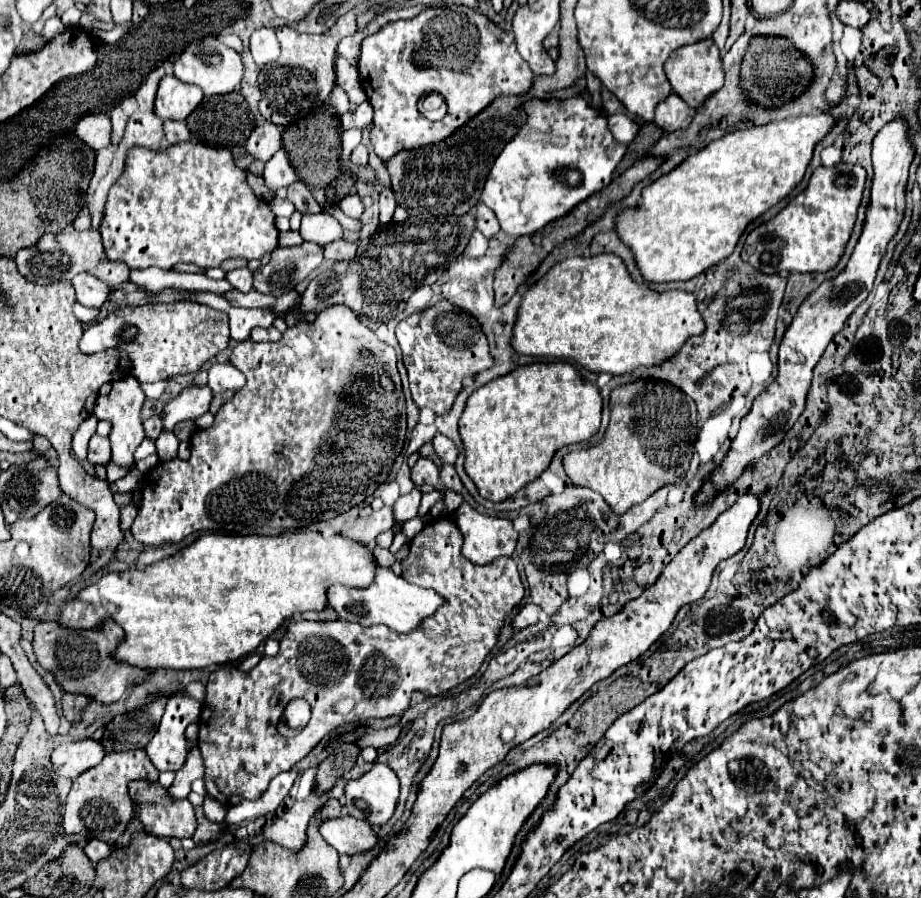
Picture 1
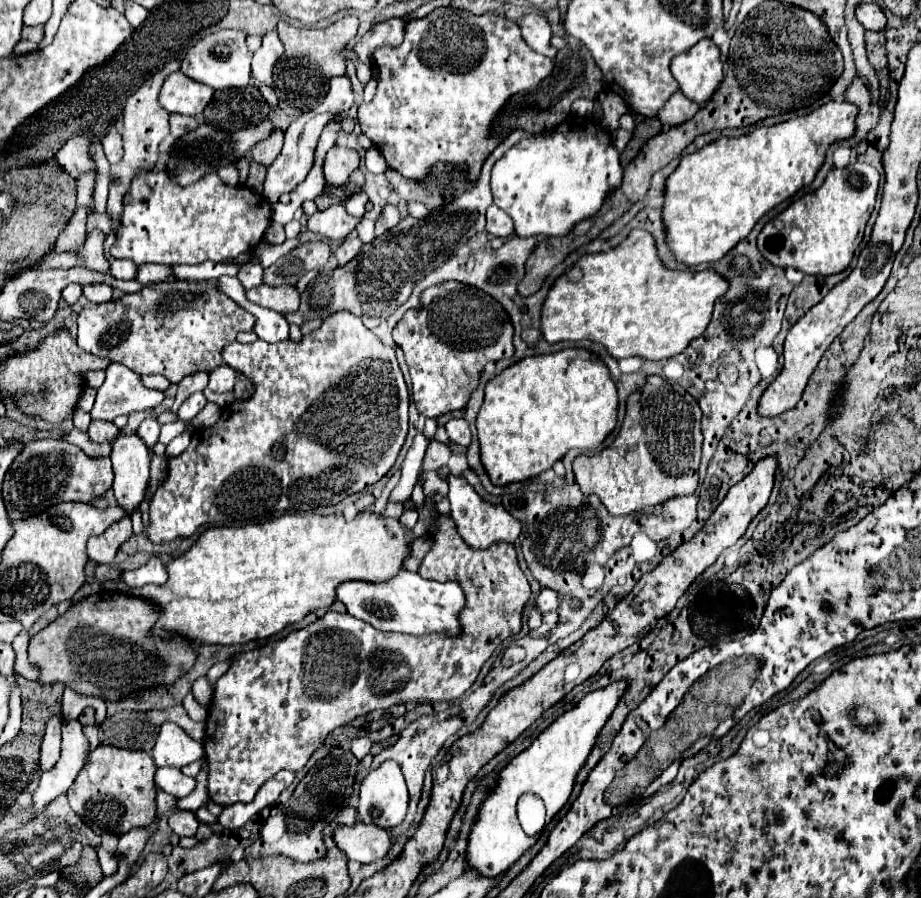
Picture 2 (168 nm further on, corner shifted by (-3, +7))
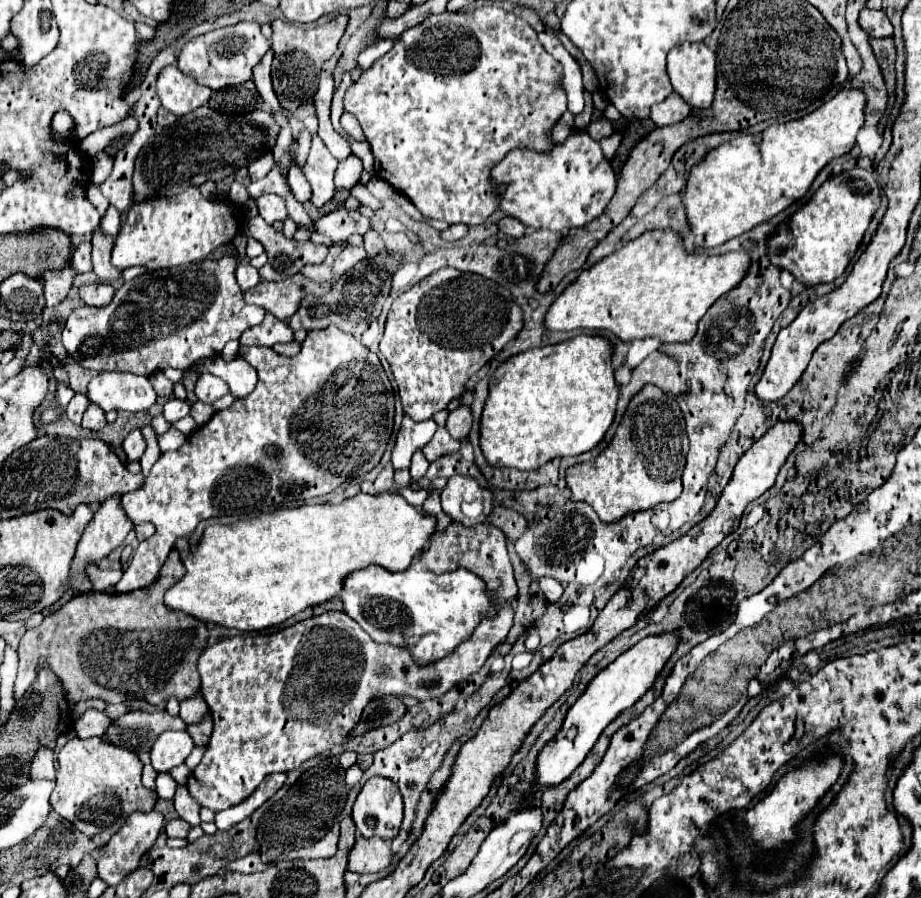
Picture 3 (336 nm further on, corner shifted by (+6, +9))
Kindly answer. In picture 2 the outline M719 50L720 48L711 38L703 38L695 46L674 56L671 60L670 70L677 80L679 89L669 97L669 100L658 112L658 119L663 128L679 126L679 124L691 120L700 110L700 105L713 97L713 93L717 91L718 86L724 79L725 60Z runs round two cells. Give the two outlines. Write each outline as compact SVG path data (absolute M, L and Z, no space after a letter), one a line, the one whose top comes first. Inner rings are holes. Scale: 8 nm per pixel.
M703 38L671 60L673 77L689 100L702 105L717 91L725 71L725 60L719 50L711 38Z
M678 89L669 97L666 104L660 108L658 119L663 128L679 126L679 124L691 120L699 110L700 104L693 102L693 100L689 100L689 98L684 96L683 92Z

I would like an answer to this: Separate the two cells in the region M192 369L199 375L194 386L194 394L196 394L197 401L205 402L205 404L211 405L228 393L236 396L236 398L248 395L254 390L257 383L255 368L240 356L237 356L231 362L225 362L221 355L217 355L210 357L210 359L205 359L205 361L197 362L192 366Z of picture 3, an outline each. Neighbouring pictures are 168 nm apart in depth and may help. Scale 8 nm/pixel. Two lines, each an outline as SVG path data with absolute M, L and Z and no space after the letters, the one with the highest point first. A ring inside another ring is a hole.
M221 355L197 362L192 369L200 375L209 372L228 384L230 393L236 398L250 394L257 383L257 372L244 358L237 356L231 362L223 361Z
M209 372L200 374L194 386L197 401L205 402L205 404L211 405L228 393L230 393L228 384Z

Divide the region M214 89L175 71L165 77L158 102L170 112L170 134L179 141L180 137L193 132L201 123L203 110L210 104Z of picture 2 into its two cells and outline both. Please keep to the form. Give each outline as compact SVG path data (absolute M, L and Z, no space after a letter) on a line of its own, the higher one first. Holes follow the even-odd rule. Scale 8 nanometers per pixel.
M175 71L165 77L158 102L167 112L184 114L201 119L203 110L210 104L214 89Z
M170 113L170 134L179 141L180 137L183 137L184 134L193 132L193 130L197 129L199 123L201 123L201 120L198 117Z

